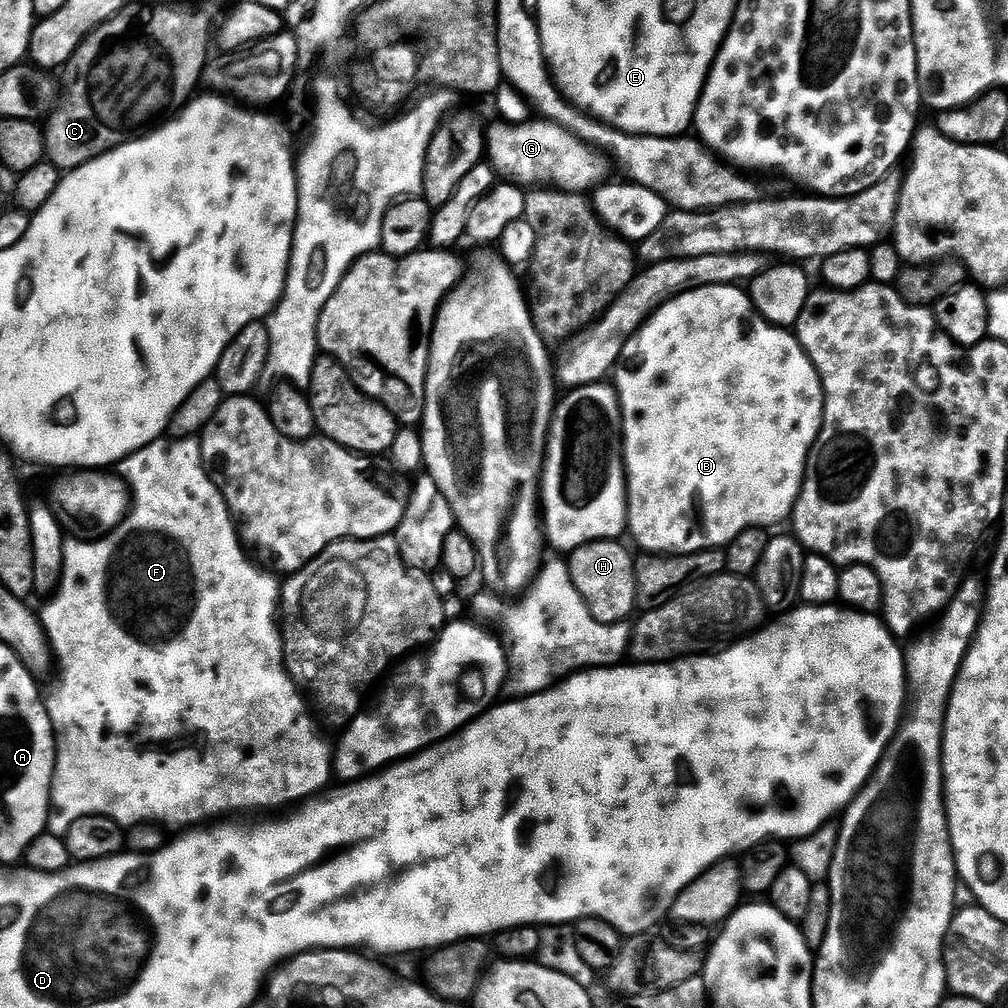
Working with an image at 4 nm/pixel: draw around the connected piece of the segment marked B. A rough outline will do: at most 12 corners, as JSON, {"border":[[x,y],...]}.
{"border":[[743,287],[690,288],[614,369],[627,531],[789,519],[820,371]]}

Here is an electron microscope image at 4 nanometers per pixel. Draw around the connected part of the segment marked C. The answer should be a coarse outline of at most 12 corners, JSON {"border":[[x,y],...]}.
{"border":[[91,32],[62,76],[46,120],[46,156],[61,170],[110,152],[88,104],[92,62],[106,54]]}

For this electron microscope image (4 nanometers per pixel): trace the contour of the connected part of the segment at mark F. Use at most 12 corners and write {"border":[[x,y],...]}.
{"border":[[200,441],[118,465],[128,544],[42,612],[52,808],[329,787]]}

